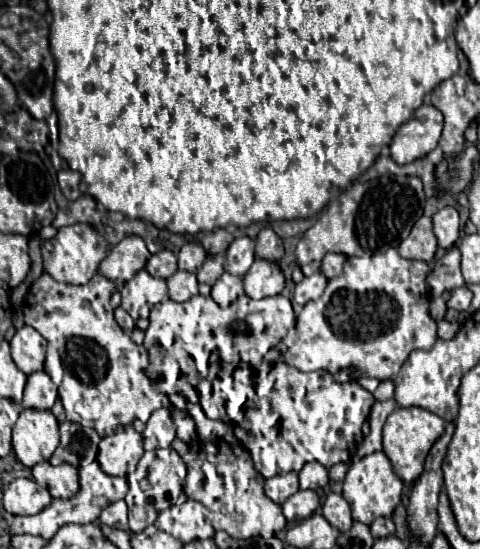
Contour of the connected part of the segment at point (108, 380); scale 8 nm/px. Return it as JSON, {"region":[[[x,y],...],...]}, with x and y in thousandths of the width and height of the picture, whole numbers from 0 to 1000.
{"region":[[[90,495],[65,517],[48,550],[52,590],[73,597],[98,619],[94,678],[115,689],[127,689],[123,725],[131,732],[140,765],[160,772],[181,769],[190,780],[206,787],[206,794],[233,792],[248,778],[273,772],[281,761],[290,761],[294,769],[306,769],[323,747],[356,743],[356,732],[348,736],[348,721],[331,718],[302,681],[306,638],[273,623],[273,616],[248,597],[248,590],[240,590],[235,561],[227,554],[231,536],[240,528],[244,528],[240,514],[210,499],[198,499],[173,521],[152,521],[152,517],[119,514]]]}

